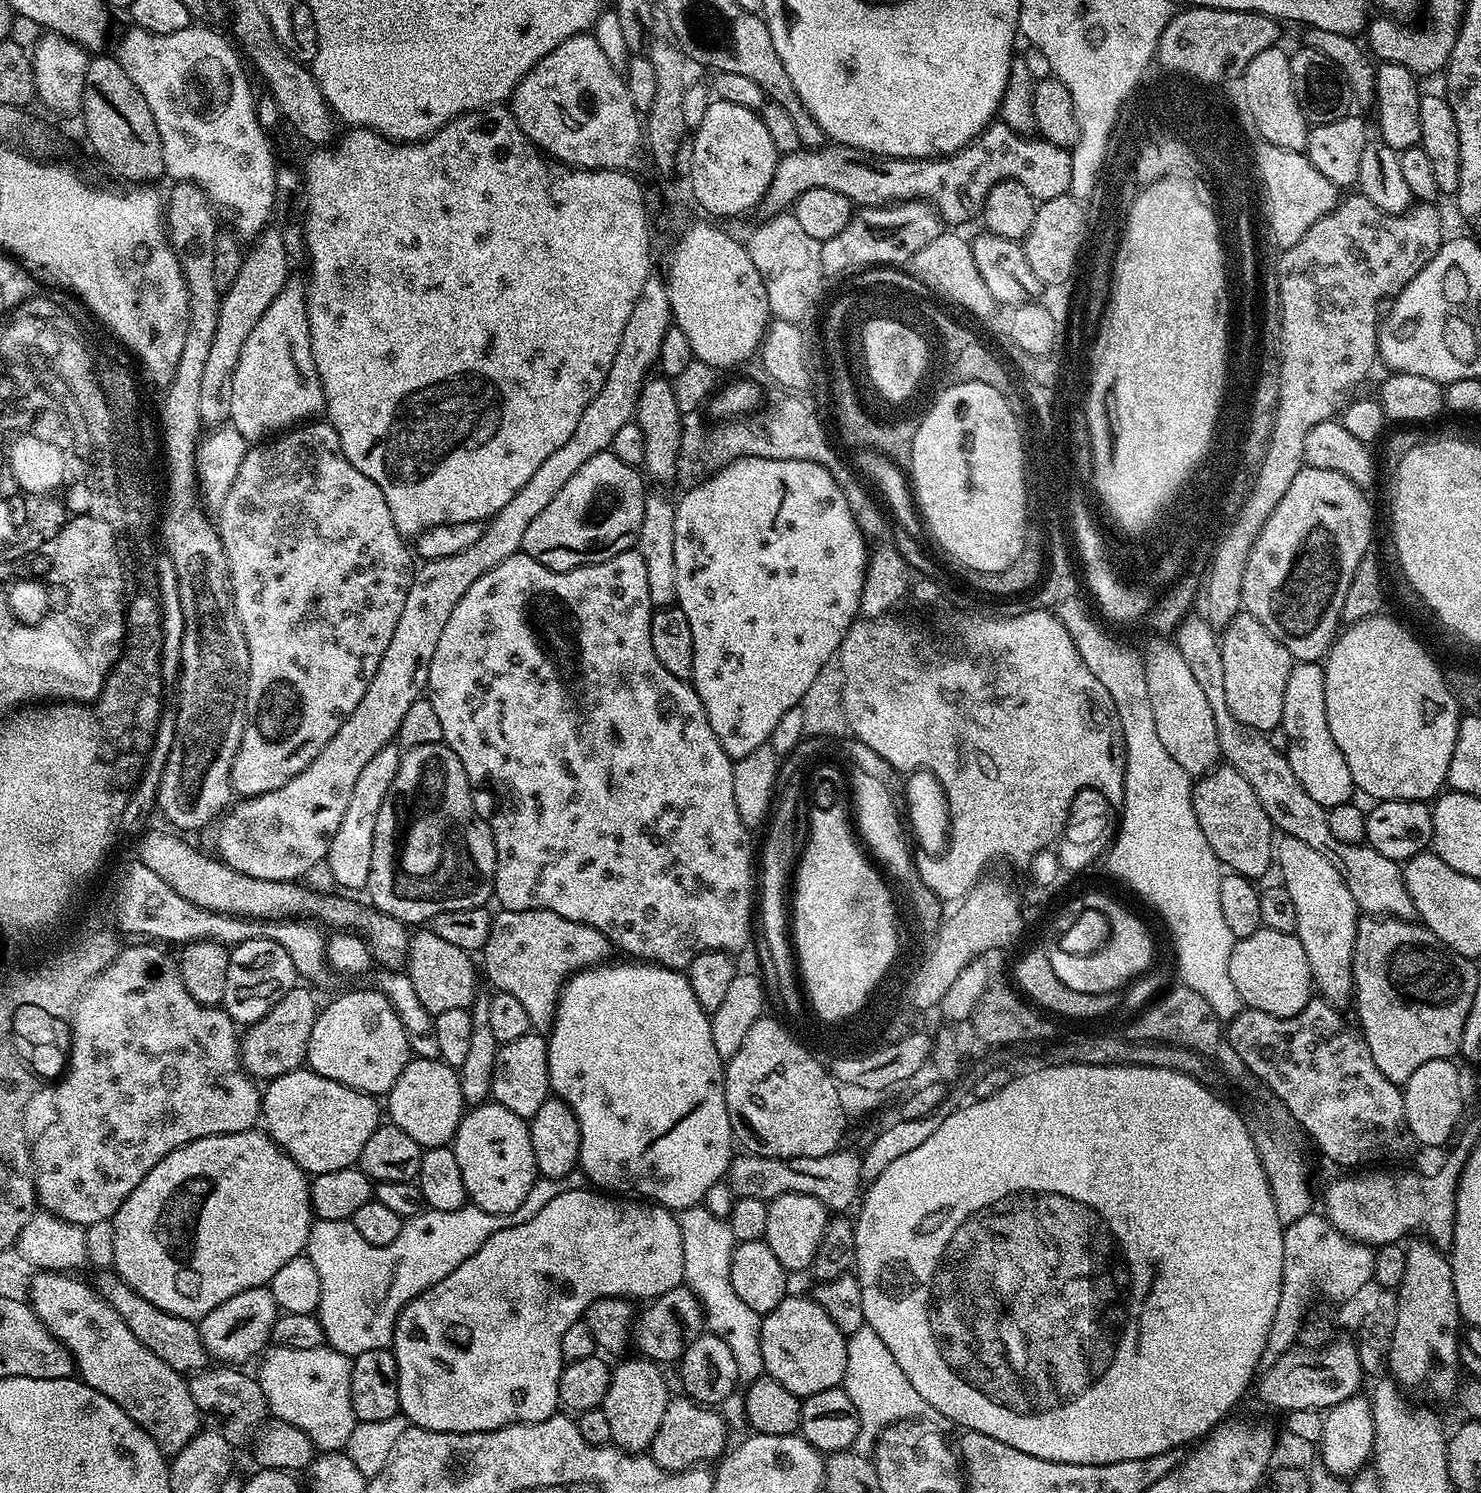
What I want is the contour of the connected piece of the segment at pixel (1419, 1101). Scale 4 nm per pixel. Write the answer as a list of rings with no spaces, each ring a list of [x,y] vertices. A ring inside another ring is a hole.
[[[1455,1059],[1426,1062],[1423,1066],[1418,1066],[1418,1070],[1414,1070],[1414,1074],[1410,1074],[1402,1086],[1406,1122],[1417,1145],[1440,1148],[1455,1134],[1456,1127],[1460,1124],[1460,1115],[1464,1112],[1464,1084],[1460,1081],[1456,1063]]]

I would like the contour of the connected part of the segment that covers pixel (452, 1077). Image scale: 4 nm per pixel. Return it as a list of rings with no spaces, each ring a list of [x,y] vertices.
[[[439,1058],[409,1059],[402,1074],[398,1074],[398,1082],[394,1082],[392,1089],[386,1093],[387,1100],[387,1119],[406,1130],[406,1134],[410,1134],[410,1138],[414,1138],[414,1142],[418,1142],[421,1149],[451,1145],[456,1139],[460,1119],[466,1111],[459,1071]]]

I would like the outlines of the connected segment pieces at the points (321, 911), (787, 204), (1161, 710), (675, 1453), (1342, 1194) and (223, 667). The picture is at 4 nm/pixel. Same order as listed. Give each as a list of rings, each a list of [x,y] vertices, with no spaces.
[[[149,830],[139,837],[138,855],[142,863],[149,867],[154,874],[162,878],[168,886],[172,887],[182,895],[182,897],[194,902],[196,906],[204,907],[206,910],[220,912],[222,915],[239,916],[257,921],[275,921],[285,918],[315,918],[321,925],[329,924],[332,930],[347,930],[352,934],[363,936],[364,941],[372,952],[372,959],[384,970],[400,970],[405,967],[408,958],[408,942],[410,939],[409,925],[403,924],[398,918],[390,914],[380,912],[377,908],[369,906],[367,903],[359,904],[356,900],[351,900],[351,895],[332,896],[328,892],[317,892],[303,883],[295,880],[283,880],[282,882],[270,882],[269,880],[259,880],[250,878],[238,870],[234,870],[223,860],[213,856],[206,856],[196,848],[191,848],[184,840],[179,840],[177,833],[172,830],[168,832],[155,832]]]
[[[993,122],[962,150],[930,160],[903,160],[893,156],[862,155],[857,148],[825,146],[785,152],[776,161],[774,178],[766,190],[762,208],[768,214],[791,209],[806,190],[838,190],[860,208],[879,208],[906,200],[922,200],[932,205],[948,226],[968,224],[984,210],[986,194],[1003,180],[1022,182],[1037,202],[1071,193],[1071,151],[1043,138],[1029,138]]]
[[[1156,636],[1156,639],[1150,641],[1147,646],[1146,650],[1143,649],[1142,652],[1142,659],[1144,662],[1144,673],[1146,674],[1146,686],[1150,693],[1150,702],[1151,705],[1154,708],[1154,722],[1157,727],[1158,731],[1158,738],[1161,739],[1162,746],[1165,747],[1167,751],[1169,751],[1170,756],[1174,758],[1176,762],[1184,770],[1188,772],[1191,776],[1201,776],[1204,775],[1206,772],[1209,772],[1217,765],[1217,762],[1219,761],[1219,758],[1221,757],[1220,753],[1220,747],[1218,746],[1217,742],[1217,726],[1214,723],[1214,714],[1212,714],[1212,711],[1210,709],[1210,702],[1206,699],[1206,692],[1202,690],[1202,686],[1198,685],[1198,682],[1195,681],[1194,674],[1190,671],[1190,666],[1186,665],[1186,660],[1184,657],[1182,657],[1181,652],[1178,650],[1178,648],[1175,646],[1175,643],[1173,641],[1168,641],[1158,638],[1162,636]]]
[[[687,1398],[679,1399],[669,1399],[666,1414],[662,1414],[658,1434],[654,1434],[650,1449],[653,1462],[667,1468],[669,1472],[682,1472],[685,1468],[695,1468],[701,1462],[708,1462],[704,1460],[715,1461],[723,1457],[726,1452],[724,1443],[728,1440],[728,1428],[715,1407],[698,1404]]]
[[[1452,1156],[1433,1176],[1419,1176],[1416,1172],[1372,1172],[1376,1170],[1344,1174],[1329,1186],[1324,1196],[1323,1215],[1344,1236],[1369,1246],[1392,1244],[1395,1240],[1403,1241],[1409,1234],[1423,1234],[1435,1248],[1451,1249],[1461,1167],[1461,1157]]]
[[[181,180],[171,186],[173,188],[169,190],[168,196],[166,192],[166,231],[168,242],[178,258],[188,287],[188,330],[186,343],[182,346],[182,355],[178,357],[178,366],[166,385],[168,393],[164,396],[164,405],[161,406],[160,412],[158,408],[158,420],[162,425],[162,456],[164,452],[164,460],[168,463],[168,509],[165,512],[163,509],[162,512],[163,551],[172,559],[172,565],[178,574],[178,594],[182,598],[184,633],[178,681],[180,697],[174,705],[176,714],[174,746],[170,746],[170,758],[166,758],[166,770],[162,770],[162,782],[156,802],[159,811],[164,811],[165,818],[173,824],[169,825],[173,829],[181,830],[180,828],[206,827],[212,819],[215,821],[229,807],[233,799],[232,763],[242,742],[244,695],[248,689],[250,654],[246,646],[246,634],[242,634],[242,622],[238,622],[238,610],[234,606],[232,579],[228,573],[228,563],[220,541],[220,533],[214,527],[213,521],[211,524],[206,520],[200,510],[202,504],[198,499],[196,478],[196,450],[202,439],[202,425],[198,414],[198,389],[202,387],[206,358],[210,355],[210,345],[214,343],[214,330],[218,330],[218,310],[222,295],[222,290],[214,282],[214,238],[218,231],[216,225],[218,213],[207,194],[196,184]]]

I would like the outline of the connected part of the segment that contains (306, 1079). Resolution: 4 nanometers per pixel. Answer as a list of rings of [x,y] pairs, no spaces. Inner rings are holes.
[[[301,1066],[290,1074],[282,1074],[267,1081],[262,1092],[262,1124],[276,1145],[287,1156],[294,1158],[294,1162],[303,1172],[312,1176],[330,1174],[334,1170],[351,1168],[359,1161],[362,1146],[370,1142],[370,1134],[374,1134],[374,1130],[382,1123],[382,1108],[376,1104],[379,1104],[377,1097],[354,1090],[342,1082],[322,1078],[317,1072]]]

